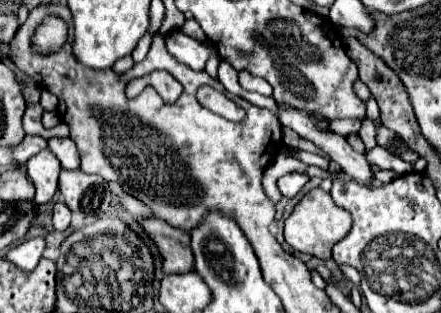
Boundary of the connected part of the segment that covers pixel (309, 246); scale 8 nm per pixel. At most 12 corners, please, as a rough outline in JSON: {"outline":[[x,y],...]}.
{"outline":[[314,188],[298,202],[284,238],[328,260],[352,228],[350,212]]}

